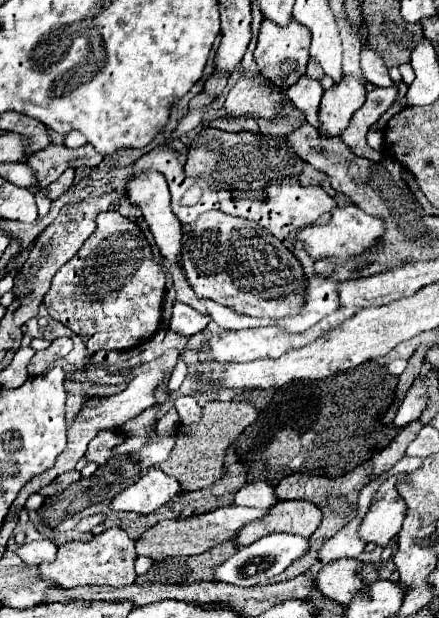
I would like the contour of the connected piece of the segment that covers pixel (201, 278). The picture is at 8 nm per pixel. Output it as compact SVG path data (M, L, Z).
M220 210L204 212L194 224L192 232L184 236L182 246L182 270L186 274L186 280L194 288L194 292L200 298L214 300L218 304L224 304L238 314L246 314L252 318L284 318L294 316L304 308L304 296L306 296L306 276L300 260L284 248L282 242L276 242L276 238L262 228L260 224L254 224L246 218L228 216Z

